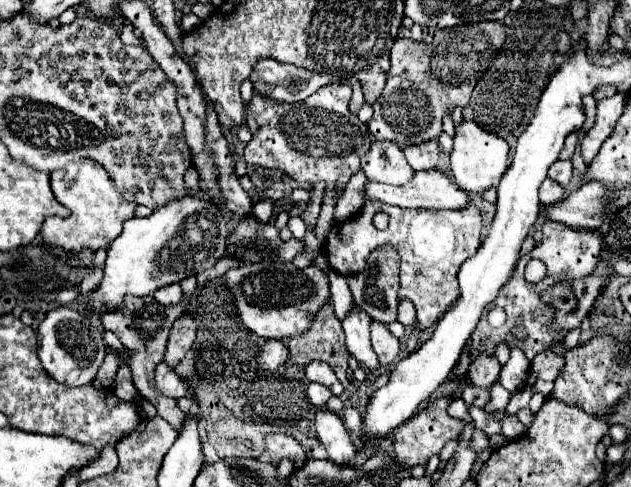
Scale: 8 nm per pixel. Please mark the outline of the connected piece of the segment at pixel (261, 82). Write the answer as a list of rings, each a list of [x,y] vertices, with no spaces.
[[[276,60],[258,62],[250,74],[250,80],[254,82],[254,90],[278,102],[302,102],[320,86],[336,82],[330,74],[318,74]]]

